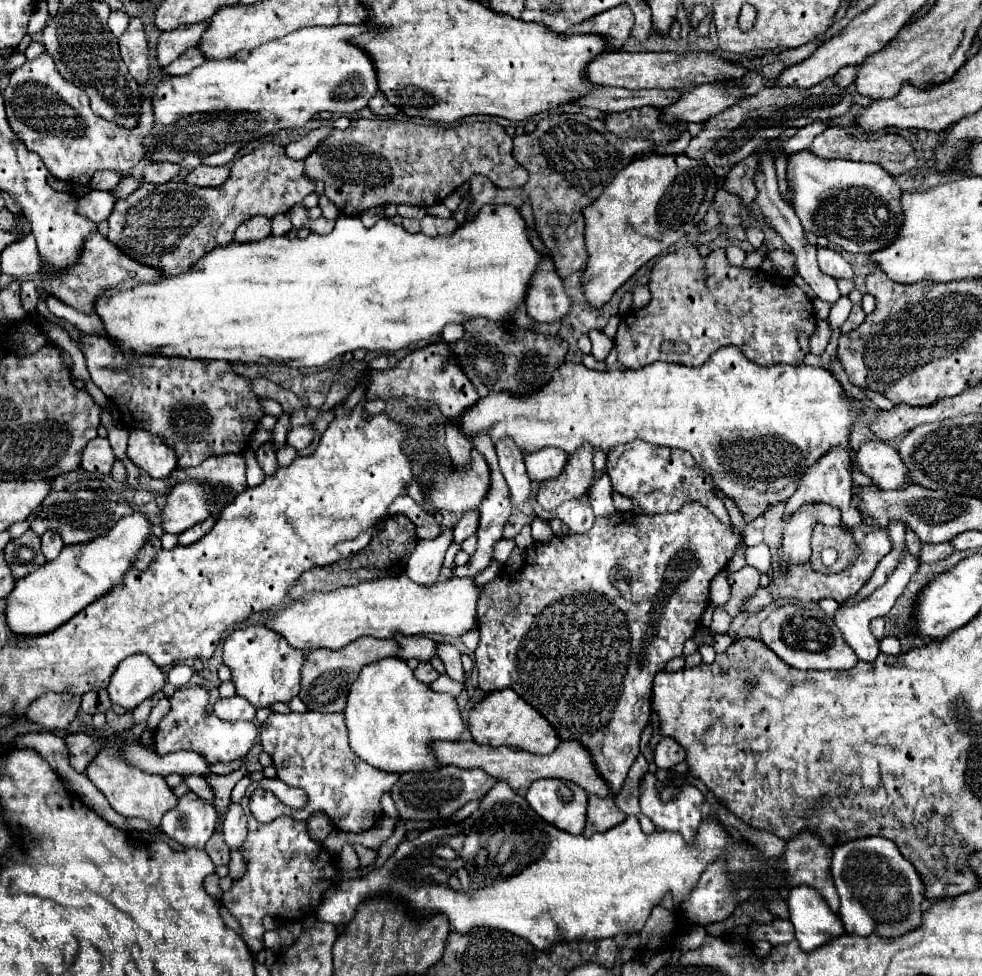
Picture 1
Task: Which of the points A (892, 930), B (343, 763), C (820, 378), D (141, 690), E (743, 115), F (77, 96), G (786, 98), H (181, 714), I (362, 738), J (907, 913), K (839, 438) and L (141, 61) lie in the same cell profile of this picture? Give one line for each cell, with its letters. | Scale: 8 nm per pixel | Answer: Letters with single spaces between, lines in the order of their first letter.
A J
B
C K
D
E G
F
H
I
L

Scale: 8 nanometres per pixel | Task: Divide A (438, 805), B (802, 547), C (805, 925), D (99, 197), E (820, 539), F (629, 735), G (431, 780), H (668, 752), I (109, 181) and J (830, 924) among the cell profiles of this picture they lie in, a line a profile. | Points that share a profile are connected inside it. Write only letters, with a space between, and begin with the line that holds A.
A G
B
C J
D
E
F
H
I

